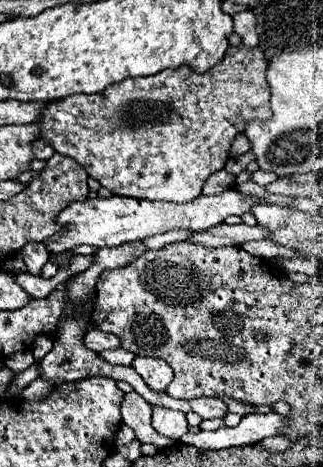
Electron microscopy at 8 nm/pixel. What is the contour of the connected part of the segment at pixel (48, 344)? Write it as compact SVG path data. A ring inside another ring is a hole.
M37 337L35 341L35 349L33 349L33 355L35 357L45 357L53 347L53 339L47 339L47 337Z

